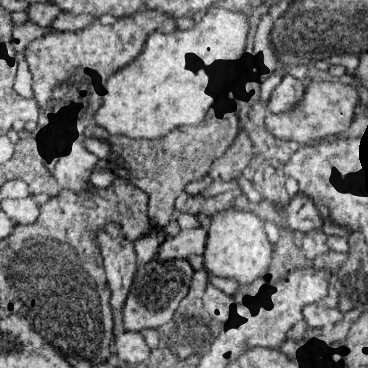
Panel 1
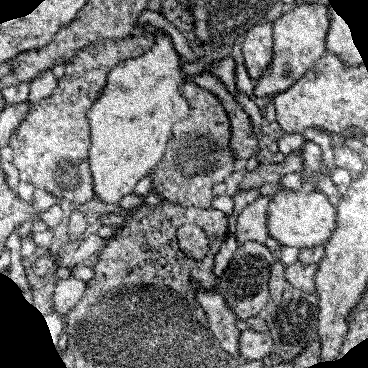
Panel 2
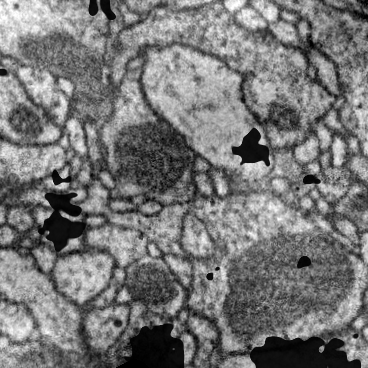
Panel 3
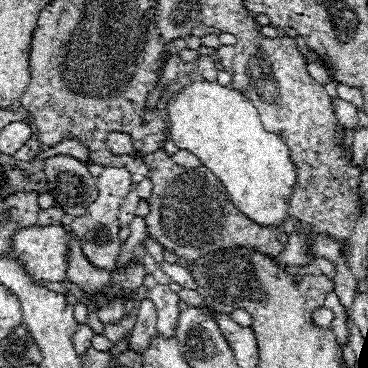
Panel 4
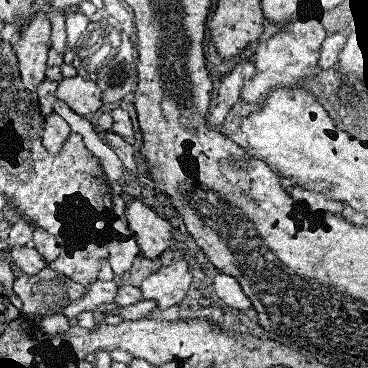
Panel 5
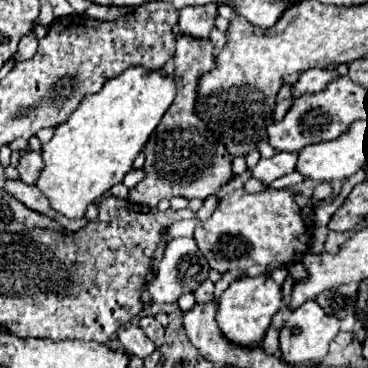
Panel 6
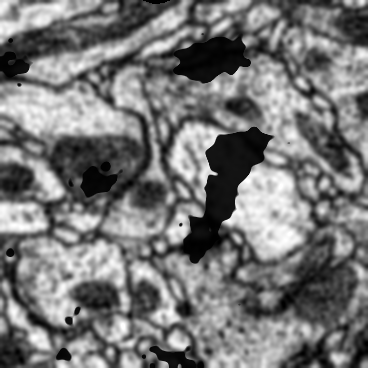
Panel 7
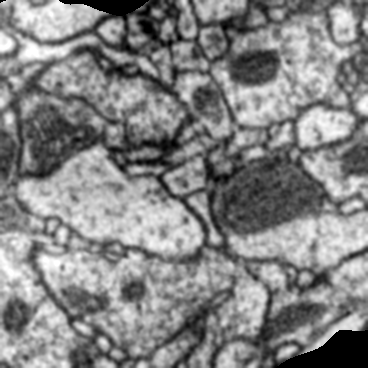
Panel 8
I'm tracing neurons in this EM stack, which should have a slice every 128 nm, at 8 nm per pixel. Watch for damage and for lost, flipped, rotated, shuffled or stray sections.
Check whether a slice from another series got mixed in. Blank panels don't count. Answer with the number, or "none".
5

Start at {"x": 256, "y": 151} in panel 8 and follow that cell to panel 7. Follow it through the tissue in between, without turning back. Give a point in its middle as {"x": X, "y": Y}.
{"x": 86, "y": 223}

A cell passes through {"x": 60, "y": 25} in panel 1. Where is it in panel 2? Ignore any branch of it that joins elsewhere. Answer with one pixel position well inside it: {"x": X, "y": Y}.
{"x": 44, "y": 85}

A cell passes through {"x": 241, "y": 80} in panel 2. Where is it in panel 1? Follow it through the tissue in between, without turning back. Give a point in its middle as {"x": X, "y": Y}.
{"x": 268, "y": 87}

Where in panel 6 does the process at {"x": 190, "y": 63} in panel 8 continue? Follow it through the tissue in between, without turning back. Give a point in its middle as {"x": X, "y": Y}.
{"x": 205, "y": 293}

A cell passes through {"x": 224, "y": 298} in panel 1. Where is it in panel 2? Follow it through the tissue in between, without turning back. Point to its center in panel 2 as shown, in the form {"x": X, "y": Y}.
{"x": 301, "y": 275}

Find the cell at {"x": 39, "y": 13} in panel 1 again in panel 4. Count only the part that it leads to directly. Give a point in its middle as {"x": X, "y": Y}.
{"x": 364, "y": 140}

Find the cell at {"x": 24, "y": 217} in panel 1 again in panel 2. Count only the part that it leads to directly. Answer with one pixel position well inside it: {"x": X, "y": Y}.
{"x": 68, "y": 292}

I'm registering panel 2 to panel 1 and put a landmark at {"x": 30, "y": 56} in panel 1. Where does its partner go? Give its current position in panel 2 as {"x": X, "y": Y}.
{"x": 12, "y": 146}

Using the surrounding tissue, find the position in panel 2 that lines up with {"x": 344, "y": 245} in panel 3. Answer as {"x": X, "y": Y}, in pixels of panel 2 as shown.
{"x": 67, "y": 324}

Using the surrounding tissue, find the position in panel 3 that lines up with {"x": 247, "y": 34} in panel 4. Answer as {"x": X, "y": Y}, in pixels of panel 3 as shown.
{"x": 332, "y": 140}

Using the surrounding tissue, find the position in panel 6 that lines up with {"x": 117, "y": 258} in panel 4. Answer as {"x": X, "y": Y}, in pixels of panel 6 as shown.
{"x": 241, "y": 219}

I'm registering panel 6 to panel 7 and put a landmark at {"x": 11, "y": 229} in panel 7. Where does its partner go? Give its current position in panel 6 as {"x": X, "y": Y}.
{"x": 321, "y": 177}

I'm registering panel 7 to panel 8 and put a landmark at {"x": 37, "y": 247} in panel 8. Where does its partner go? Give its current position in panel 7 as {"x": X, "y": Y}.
{"x": 323, "y": 177}

